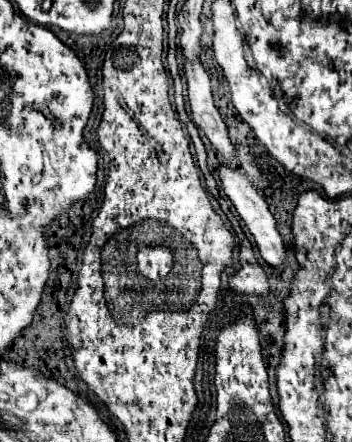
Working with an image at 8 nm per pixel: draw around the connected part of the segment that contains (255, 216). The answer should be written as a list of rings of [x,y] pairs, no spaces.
[[[226,164],[220,166],[220,180],[222,180],[222,188],[224,188],[226,196],[228,196],[230,202],[234,204],[236,212],[240,214],[240,218],[244,220],[248,232],[254,236],[256,246],[258,246],[262,258],[264,258],[270,266],[274,266],[274,268],[278,268],[278,270],[284,270],[286,264],[288,264],[286,244],[284,244],[280,232],[278,232],[278,228],[276,228],[276,220],[274,220],[274,216],[270,214],[268,204],[264,202],[264,198],[262,198],[262,196],[258,194],[258,190],[248,182],[246,176],[242,176],[238,170],[234,170],[234,168],[226,166]]]

